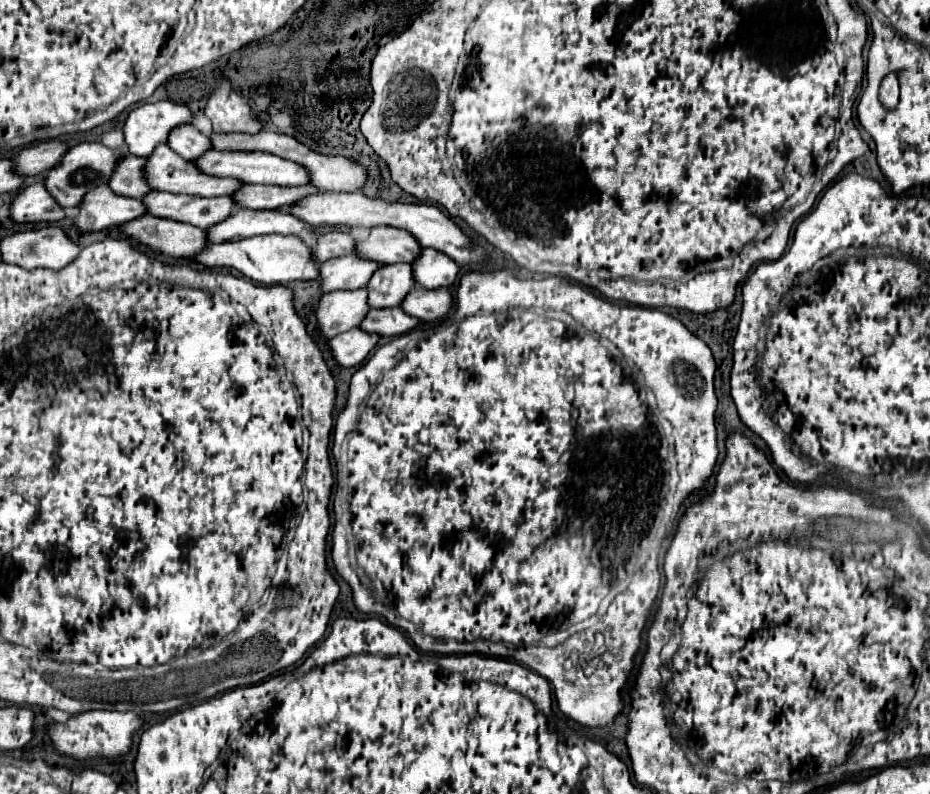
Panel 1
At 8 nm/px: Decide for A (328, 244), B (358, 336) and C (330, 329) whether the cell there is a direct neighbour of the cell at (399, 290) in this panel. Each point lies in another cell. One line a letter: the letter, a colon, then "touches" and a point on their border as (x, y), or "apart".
A: apart
B: apart
C: touches (367, 297)

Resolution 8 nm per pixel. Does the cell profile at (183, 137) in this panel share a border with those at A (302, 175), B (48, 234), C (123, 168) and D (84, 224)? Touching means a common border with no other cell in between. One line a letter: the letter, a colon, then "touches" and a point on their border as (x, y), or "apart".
A: touches (204, 154)
B: apart
C: apart
D: apart

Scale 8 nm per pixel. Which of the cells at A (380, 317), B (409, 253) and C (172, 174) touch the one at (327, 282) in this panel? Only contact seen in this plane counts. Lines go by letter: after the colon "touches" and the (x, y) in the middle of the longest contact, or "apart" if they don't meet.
A: apart
B: touches (369, 258)
C: apart

